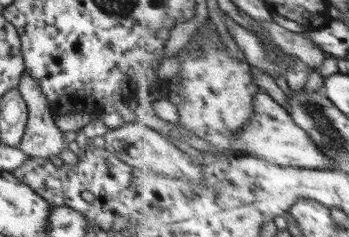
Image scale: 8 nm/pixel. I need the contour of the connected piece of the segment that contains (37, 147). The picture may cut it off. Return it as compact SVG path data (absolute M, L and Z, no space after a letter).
M28 69L24 71L19 84L19 93L26 103L28 120L18 149L29 158L51 160L68 149L64 141L64 132L54 124L49 104L40 90L39 83L30 77Z

